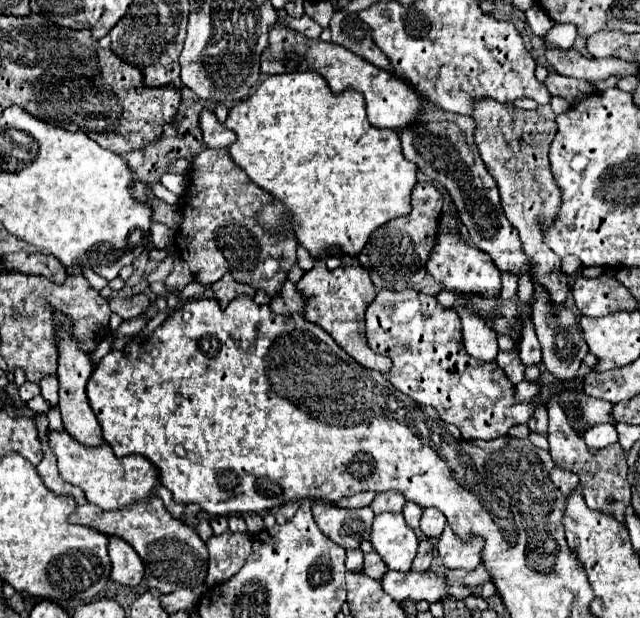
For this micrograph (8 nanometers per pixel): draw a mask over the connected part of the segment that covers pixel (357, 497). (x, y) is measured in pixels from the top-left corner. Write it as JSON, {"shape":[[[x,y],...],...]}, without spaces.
{"shape":[[[358,492],[354,496],[338,500],[336,504],[342,508],[364,508],[364,506],[370,506],[372,500],[374,500],[374,492]]]}

